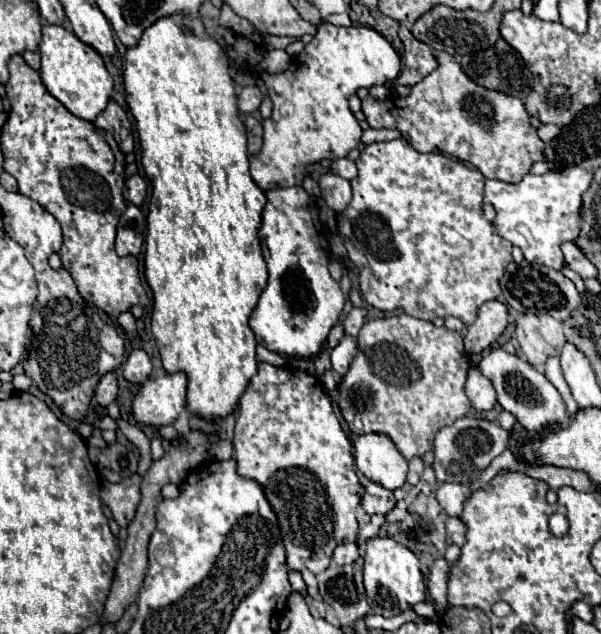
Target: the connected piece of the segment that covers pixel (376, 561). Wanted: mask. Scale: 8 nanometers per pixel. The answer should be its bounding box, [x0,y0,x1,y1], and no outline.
[358,537,426,617]

